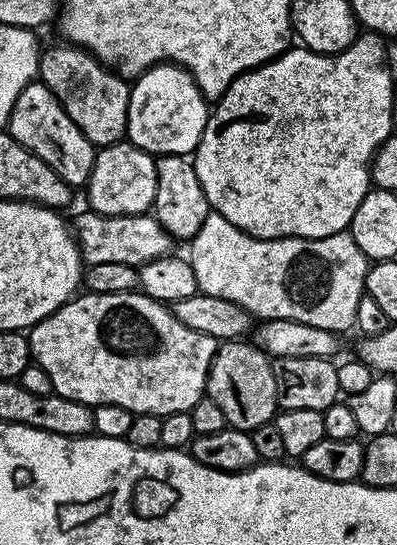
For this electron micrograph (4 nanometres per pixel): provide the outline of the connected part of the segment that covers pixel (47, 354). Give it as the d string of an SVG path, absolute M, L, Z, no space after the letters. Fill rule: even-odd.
M139 290L125 294L87 292L76 295L61 305L52 316L45 317L40 324L36 324L34 328L30 329L29 339L31 342L31 359L41 366L41 370L45 370L45 374L49 374L49 378L53 381L55 395L73 398L82 404L119 406L134 414L153 414L161 417L172 416L178 412L190 412L193 406L197 406L197 402L207 391L207 375L211 369L217 347L217 341L209 338L209 334L197 334L197 330L189 330L189 326L177 322L177 318L172 314L168 305L161 300L154 300L151 296L144 296Z

